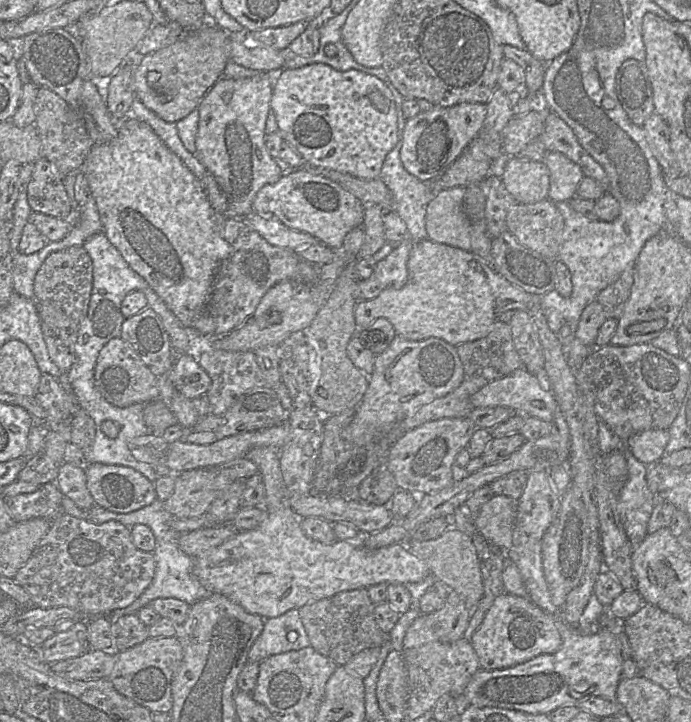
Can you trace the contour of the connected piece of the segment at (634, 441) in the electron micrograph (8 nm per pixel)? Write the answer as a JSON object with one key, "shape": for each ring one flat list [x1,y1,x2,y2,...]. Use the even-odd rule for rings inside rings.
{"shape":[[652,429,638,432,624,441,624,448,644,465,653,465,665,455,669,431]]}

